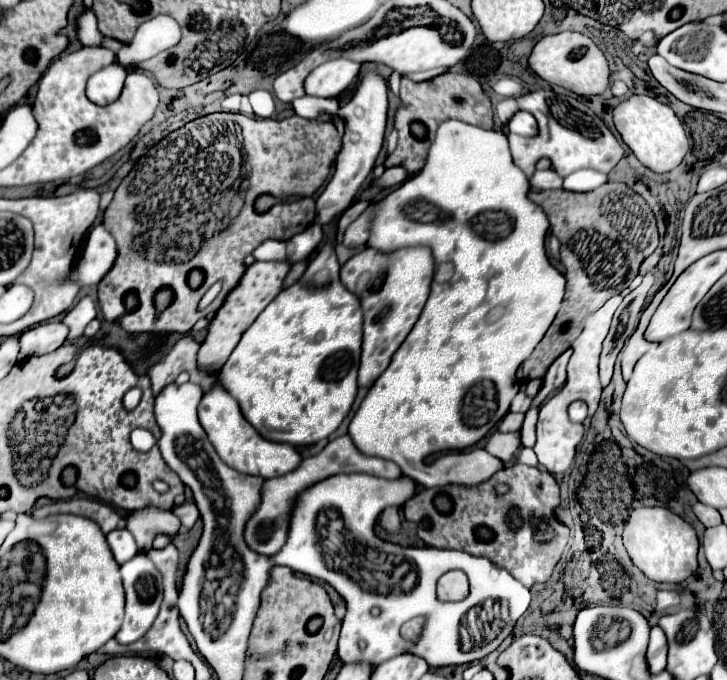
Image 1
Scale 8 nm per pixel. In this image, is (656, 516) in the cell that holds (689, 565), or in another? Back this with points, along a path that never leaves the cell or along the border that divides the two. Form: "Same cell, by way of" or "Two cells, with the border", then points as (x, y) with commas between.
Same cell, by way of (673, 543)

